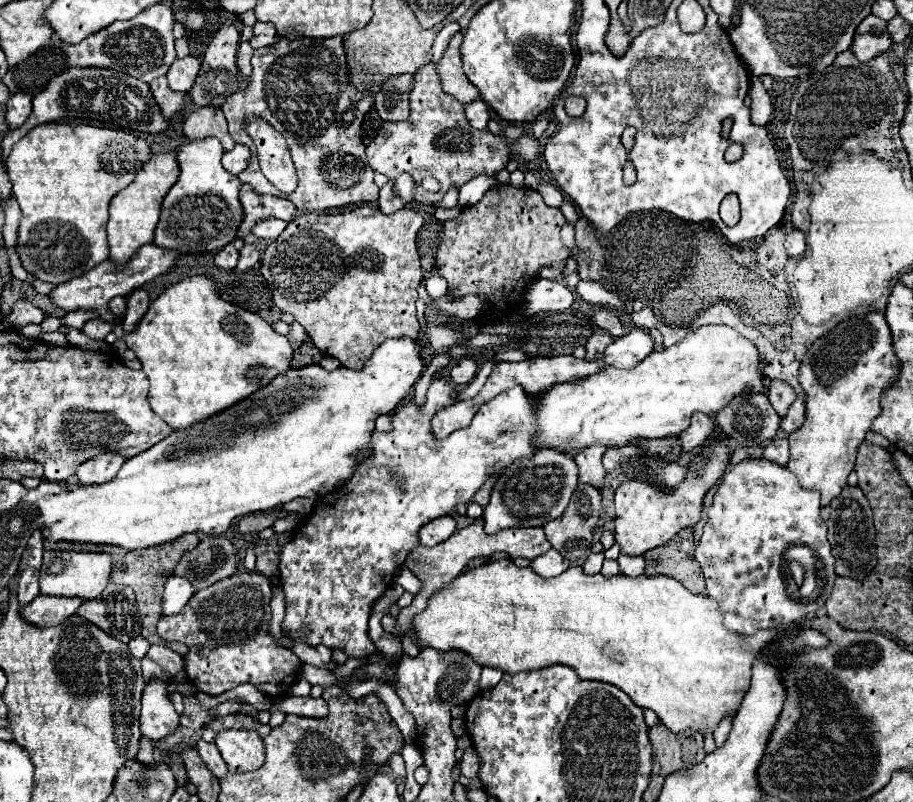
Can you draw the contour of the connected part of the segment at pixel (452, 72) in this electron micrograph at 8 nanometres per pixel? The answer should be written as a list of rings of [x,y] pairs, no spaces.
[[[455,33],[449,41],[449,47],[447,51],[443,53],[443,59],[441,59],[441,65],[437,69],[439,73],[439,79],[443,83],[443,89],[445,93],[453,95],[455,99],[459,99],[461,103],[471,103],[475,99],[479,99],[479,91],[475,89],[475,85],[471,85],[471,81],[465,77],[463,73],[463,65],[461,65],[461,53],[459,53],[459,47],[461,47],[461,33]]]

